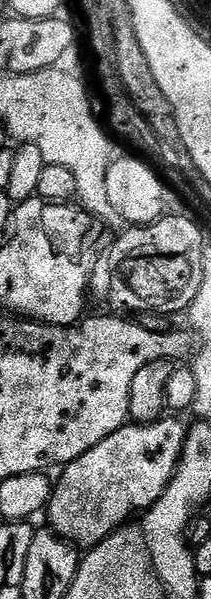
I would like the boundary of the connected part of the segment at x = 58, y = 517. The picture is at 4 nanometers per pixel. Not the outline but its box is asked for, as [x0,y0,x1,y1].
[48,415,187,551]

